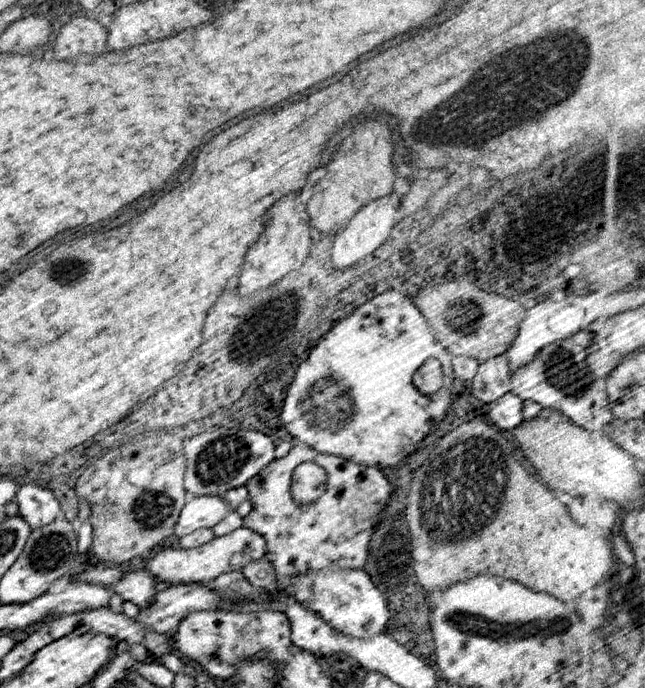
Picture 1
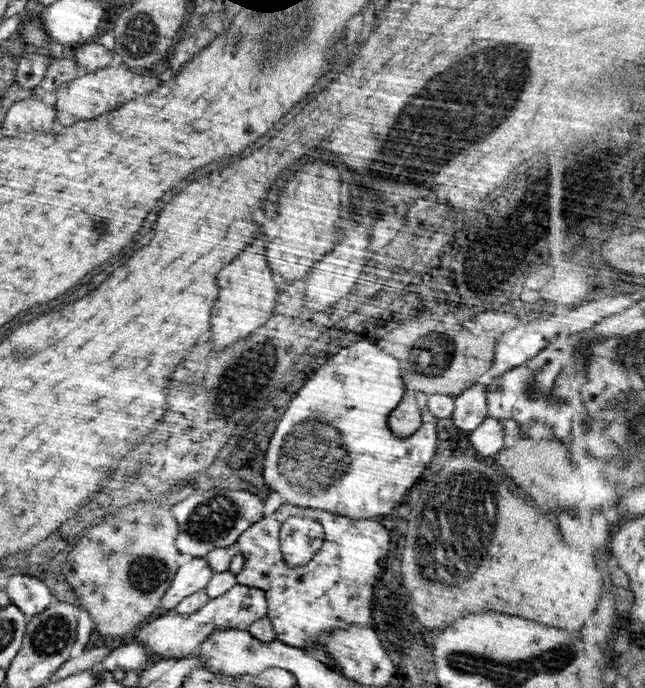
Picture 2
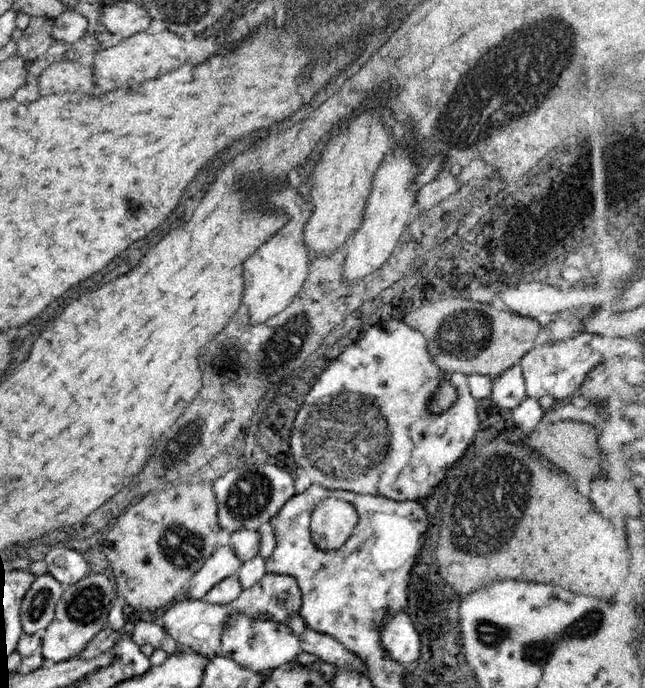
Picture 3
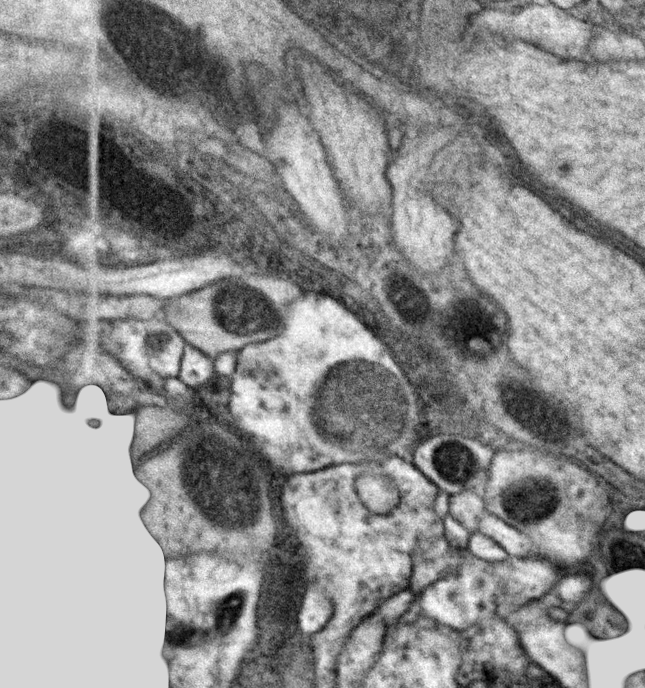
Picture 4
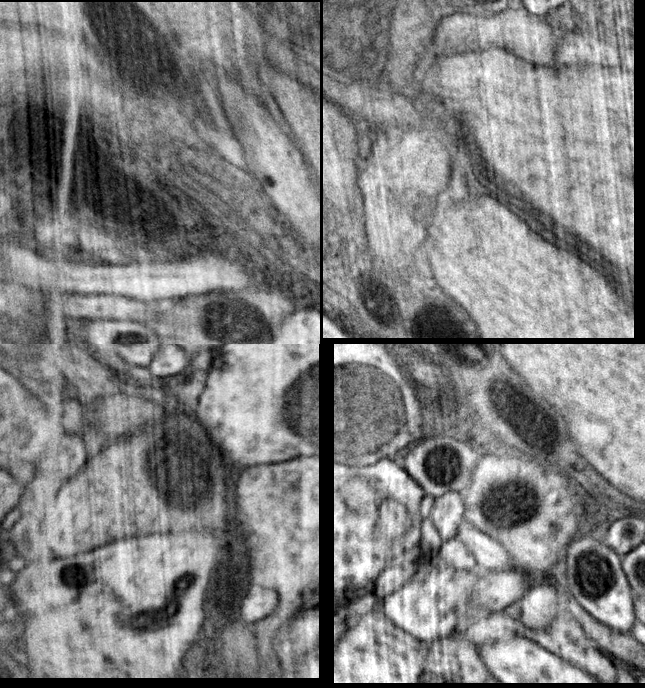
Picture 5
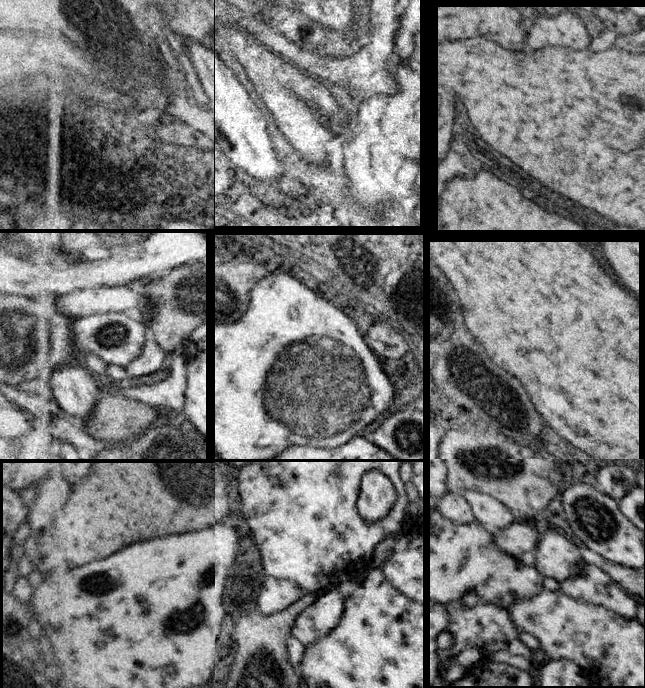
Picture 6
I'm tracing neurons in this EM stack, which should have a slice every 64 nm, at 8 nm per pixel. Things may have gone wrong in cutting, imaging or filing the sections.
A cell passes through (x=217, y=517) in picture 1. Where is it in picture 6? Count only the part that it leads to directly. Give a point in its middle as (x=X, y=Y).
(x=487, y=510)

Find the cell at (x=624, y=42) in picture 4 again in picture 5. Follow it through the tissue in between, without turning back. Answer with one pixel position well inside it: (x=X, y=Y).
(x=574, y=50)

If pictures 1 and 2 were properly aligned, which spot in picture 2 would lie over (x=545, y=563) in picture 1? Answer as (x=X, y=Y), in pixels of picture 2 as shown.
(x=542, y=597)

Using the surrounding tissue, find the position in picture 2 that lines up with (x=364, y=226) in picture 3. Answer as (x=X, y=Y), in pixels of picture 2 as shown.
(x=328, y=250)

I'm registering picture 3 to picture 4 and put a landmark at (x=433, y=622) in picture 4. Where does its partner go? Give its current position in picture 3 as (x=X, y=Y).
(x=280, y=664)

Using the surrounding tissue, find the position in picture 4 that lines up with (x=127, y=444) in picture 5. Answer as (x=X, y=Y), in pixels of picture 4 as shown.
(x=165, y=457)

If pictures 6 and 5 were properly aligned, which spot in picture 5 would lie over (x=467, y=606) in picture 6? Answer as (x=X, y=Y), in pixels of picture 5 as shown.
(x=450, y=649)

